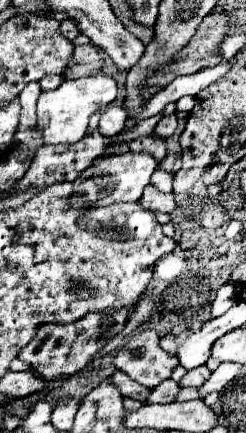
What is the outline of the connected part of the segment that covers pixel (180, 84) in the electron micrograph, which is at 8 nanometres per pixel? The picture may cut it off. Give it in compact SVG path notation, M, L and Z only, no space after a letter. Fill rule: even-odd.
M224 60L224 62L220 62L218 66L200 70L200 72L196 72L196 74L178 76L178 78L176 78L174 82L170 82L166 88L158 90L150 100L146 100L146 106L136 114L136 122L144 120L144 118L150 118L150 116L156 116L158 112L164 110L166 104L176 102L176 100L180 100L180 98L186 96L186 94L196 96L196 94L198 94L200 90L204 90L208 84L216 82L218 78L222 78L228 70L230 70L230 64L228 64L228 60Z

